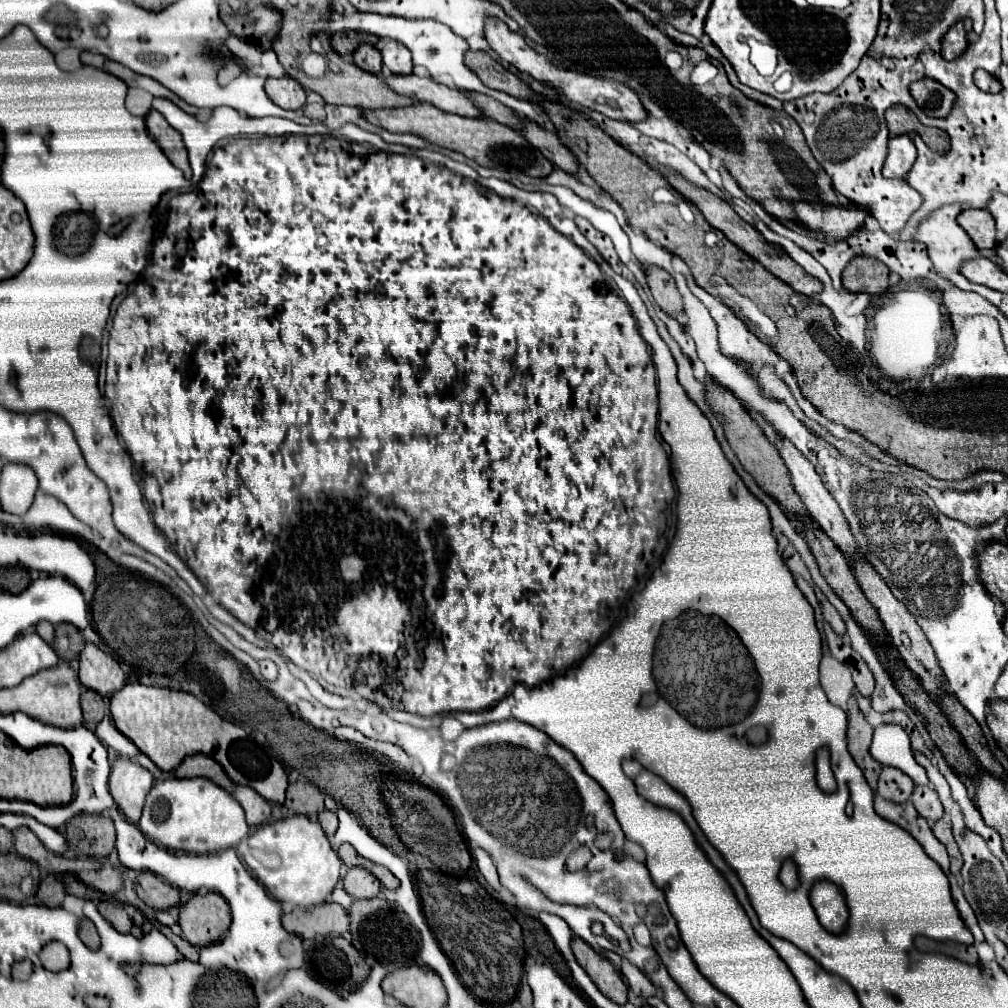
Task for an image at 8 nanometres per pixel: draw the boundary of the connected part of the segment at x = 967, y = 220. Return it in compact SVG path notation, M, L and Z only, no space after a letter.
M966 209L958 215L958 225L970 235L974 245L984 251L996 245L996 227L994 219L986 209Z

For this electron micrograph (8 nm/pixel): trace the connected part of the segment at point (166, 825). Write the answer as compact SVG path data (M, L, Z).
M166 779L156 783L146 795L138 829L146 833L152 843L158 843L172 851L184 851L184 853L196 853L196 855L210 855L224 849L232 849L250 833L246 819L242 815L240 803L234 801L228 791L222 791L222 787L210 783L210 779Z

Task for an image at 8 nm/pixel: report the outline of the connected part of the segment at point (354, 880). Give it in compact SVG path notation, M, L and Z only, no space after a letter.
M352 867L344 877L344 891L352 899L372 899L380 893L380 881L364 867Z

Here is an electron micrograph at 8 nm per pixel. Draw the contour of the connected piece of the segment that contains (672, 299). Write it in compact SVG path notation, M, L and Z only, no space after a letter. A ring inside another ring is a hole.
M652 267L646 271L646 279L648 279L648 285L650 285L650 291L654 295L654 301L658 303L658 307L670 315L670 317L678 317L682 313L682 297L678 295L678 289L674 285L674 279L658 269L658 267Z

